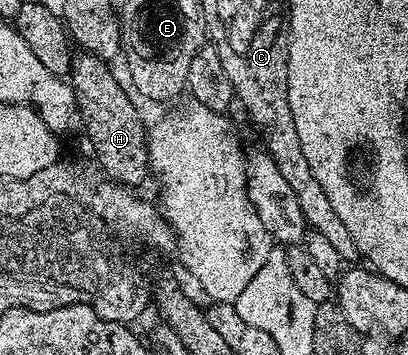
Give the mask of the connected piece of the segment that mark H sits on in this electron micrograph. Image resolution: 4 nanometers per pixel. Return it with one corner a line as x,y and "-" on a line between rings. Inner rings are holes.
75,54
70,60
68,82
78,99
81,130
86,130
86,139
102,166
101,174
119,185
134,189
137,188
137,183
148,179
148,127
147,124
142,124
142,119
130,100
131,92
118,84
118,79
110,72
110,67
107,60
95,55

